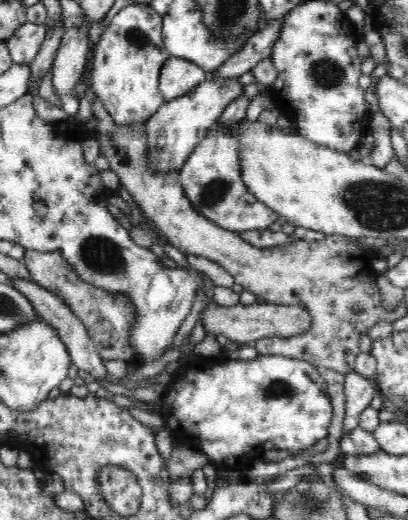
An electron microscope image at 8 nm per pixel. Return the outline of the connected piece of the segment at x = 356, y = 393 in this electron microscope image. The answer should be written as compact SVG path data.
M355 370L345 373L344 377L346 404L343 434L347 434L359 426L361 412L371 407L371 402L378 389L373 380Z

